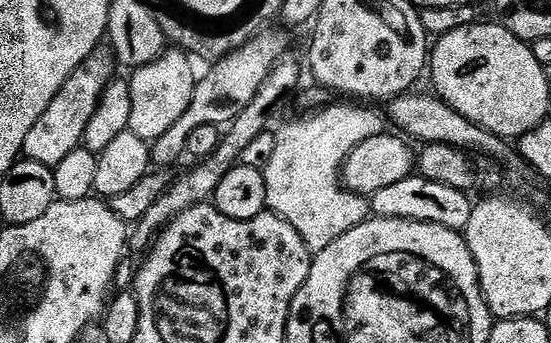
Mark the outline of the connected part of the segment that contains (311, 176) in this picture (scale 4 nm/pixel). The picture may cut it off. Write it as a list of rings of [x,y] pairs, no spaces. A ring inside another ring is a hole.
[[[330,103],[314,112],[305,115],[302,121],[289,121],[282,129],[276,130],[275,152],[271,154],[271,163],[263,170],[267,183],[267,209],[268,212],[276,213],[295,231],[299,231],[299,239],[307,243],[310,253],[316,255],[323,252],[339,235],[359,227],[364,221],[370,220],[371,205],[366,198],[358,193],[350,193],[344,188],[339,180],[341,166],[344,165],[347,155],[359,143],[367,143],[375,135],[386,132],[387,117],[384,112],[379,113],[378,108],[370,107],[365,103]]]

